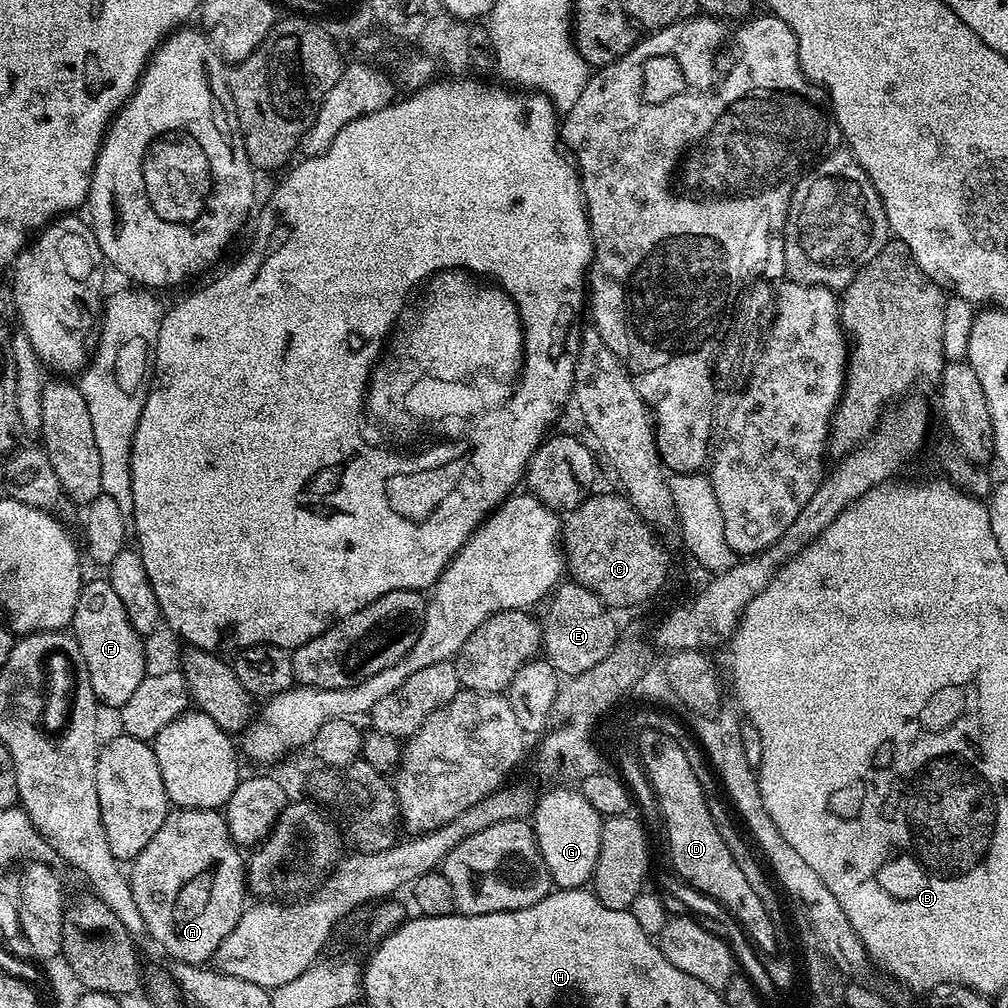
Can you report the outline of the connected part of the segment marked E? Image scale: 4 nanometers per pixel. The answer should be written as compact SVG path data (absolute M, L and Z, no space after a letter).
M564 582L551 593L547 604L548 613L542 619L542 649L557 673L565 677L580 675L598 666L610 654L616 642L618 624L612 621L613 613L595 592L575 582Z

